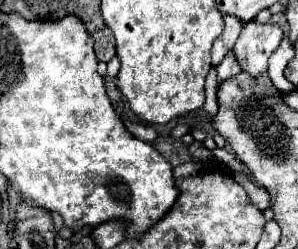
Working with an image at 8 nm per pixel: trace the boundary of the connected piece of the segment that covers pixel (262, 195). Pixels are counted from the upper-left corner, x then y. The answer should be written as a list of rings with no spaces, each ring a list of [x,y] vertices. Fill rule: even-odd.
[[[234,175],[234,179],[236,179],[238,183],[242,183],[242,185],[244,185],[246,193],[248,193],[248,197],[250,197],[250,203],[252,203],[256,209],[264,211],[264,209],[268,207],[270,195],[268,195],[268,191],[266,191],[264,187],[258,187],[258,185],[256,185],[256,183],[252,183],[252,179],[250,179],[250,177],[246,177],[246,175]]]

